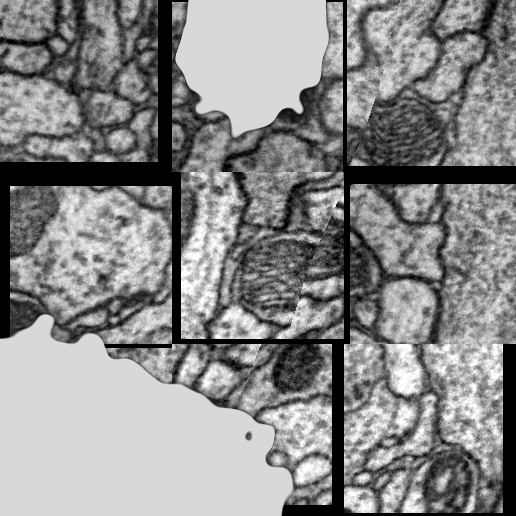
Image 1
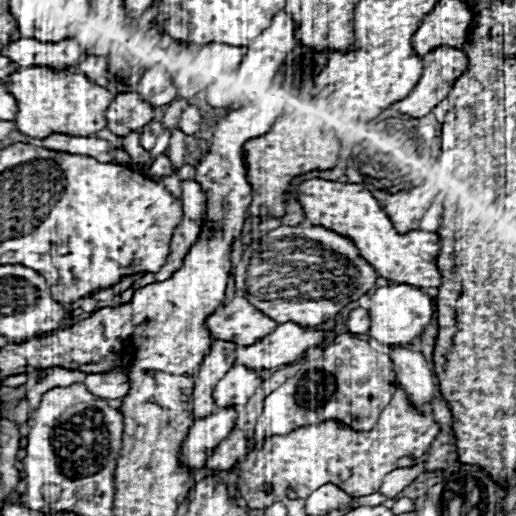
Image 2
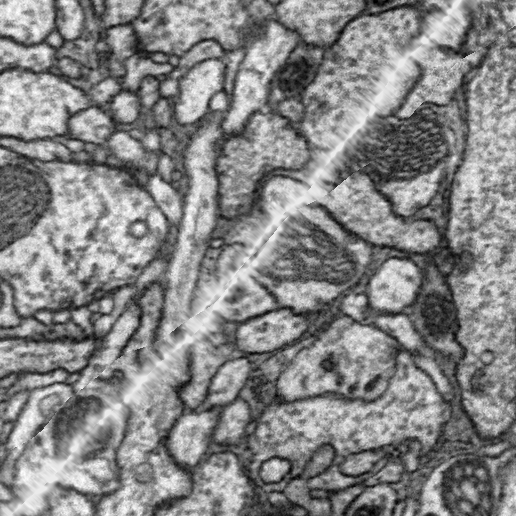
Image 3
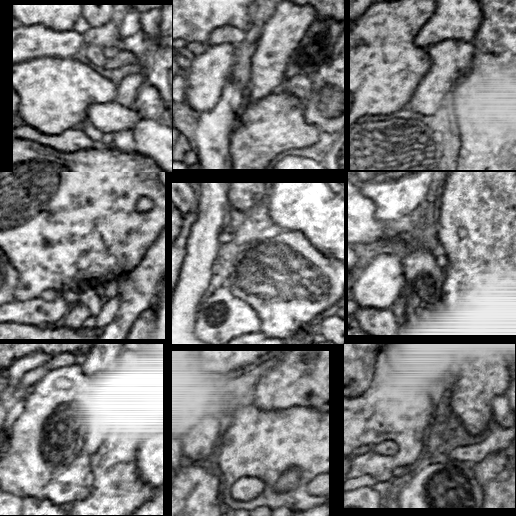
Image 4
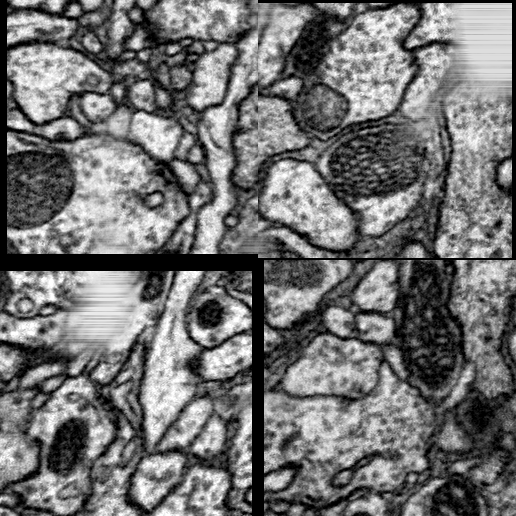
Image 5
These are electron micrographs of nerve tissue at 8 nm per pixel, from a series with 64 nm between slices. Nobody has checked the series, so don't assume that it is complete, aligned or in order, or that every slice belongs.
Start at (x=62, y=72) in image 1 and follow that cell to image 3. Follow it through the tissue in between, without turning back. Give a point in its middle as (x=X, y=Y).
(x=69, y=68)

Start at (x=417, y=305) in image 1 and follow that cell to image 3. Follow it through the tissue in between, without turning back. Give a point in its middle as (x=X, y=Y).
(x=392, y=289)

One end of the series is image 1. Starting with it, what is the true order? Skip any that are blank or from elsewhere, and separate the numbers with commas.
1, 2, 3, 4, 5

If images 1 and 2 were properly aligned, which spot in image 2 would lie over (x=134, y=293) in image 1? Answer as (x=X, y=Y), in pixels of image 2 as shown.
(x=138, y=269)

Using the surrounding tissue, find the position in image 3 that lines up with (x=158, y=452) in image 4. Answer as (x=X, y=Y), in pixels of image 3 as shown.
(x=183, y=440)

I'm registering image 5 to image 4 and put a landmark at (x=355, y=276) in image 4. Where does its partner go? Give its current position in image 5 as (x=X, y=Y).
(x=357, y=286)

